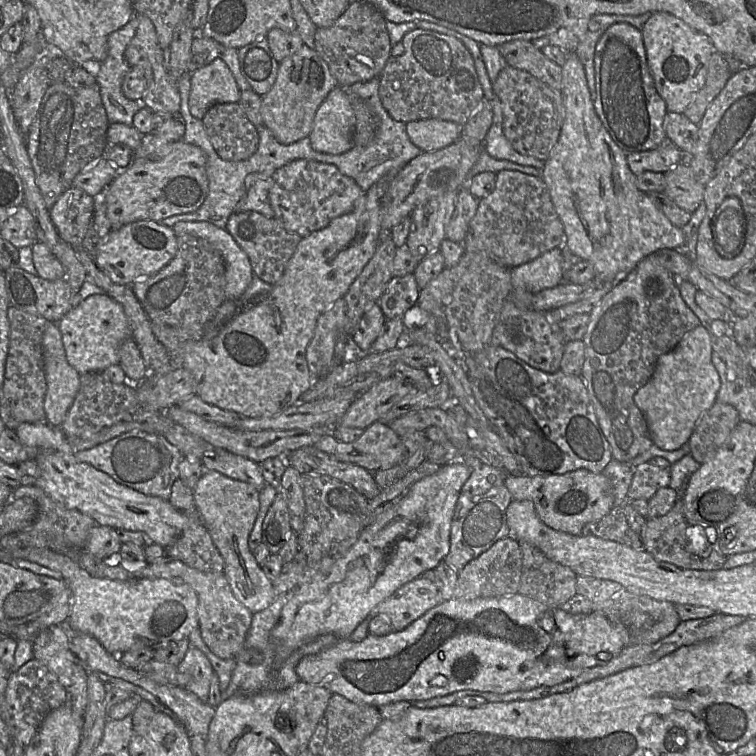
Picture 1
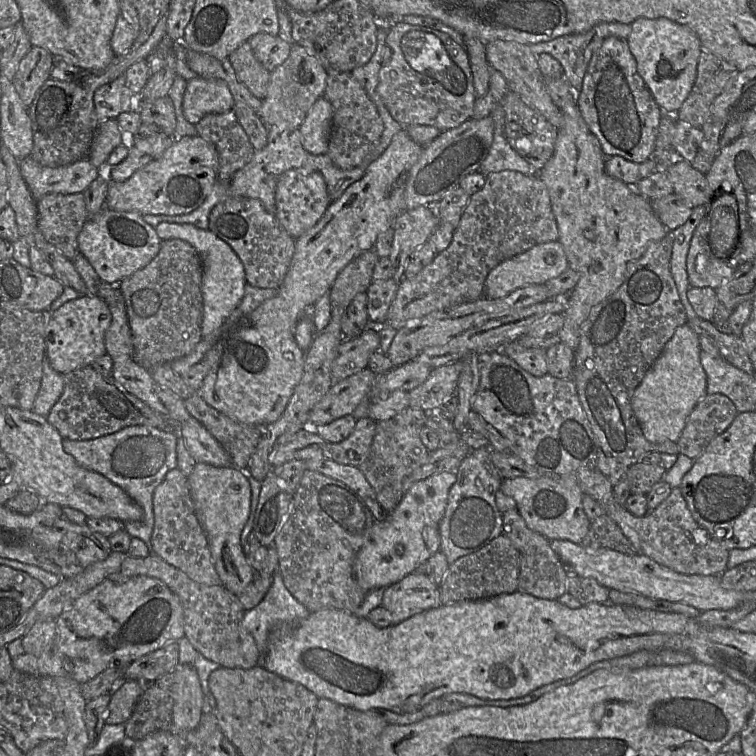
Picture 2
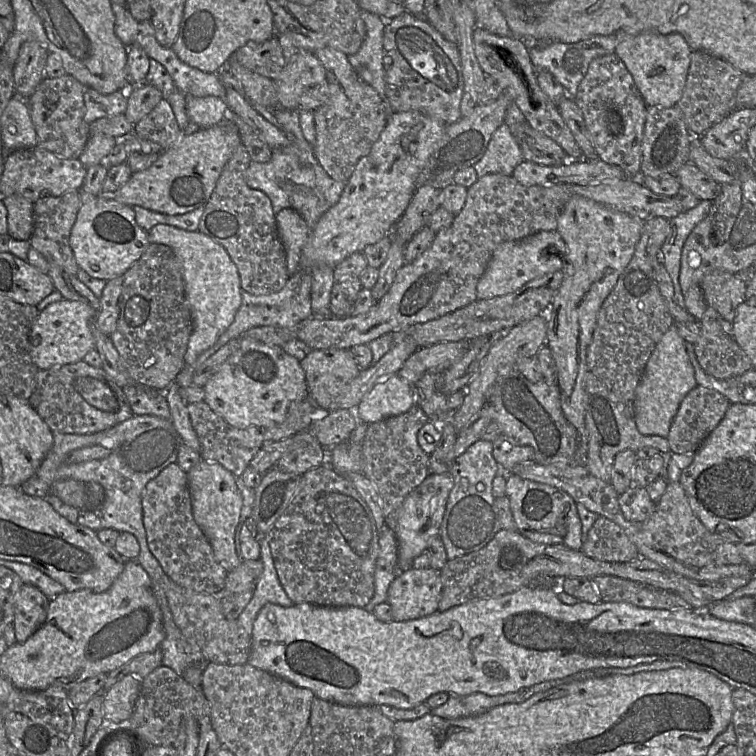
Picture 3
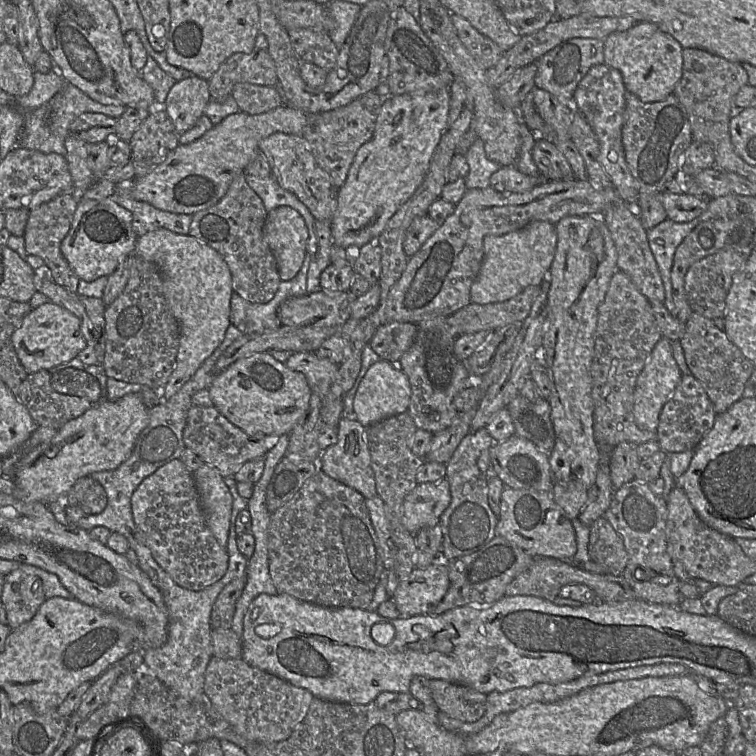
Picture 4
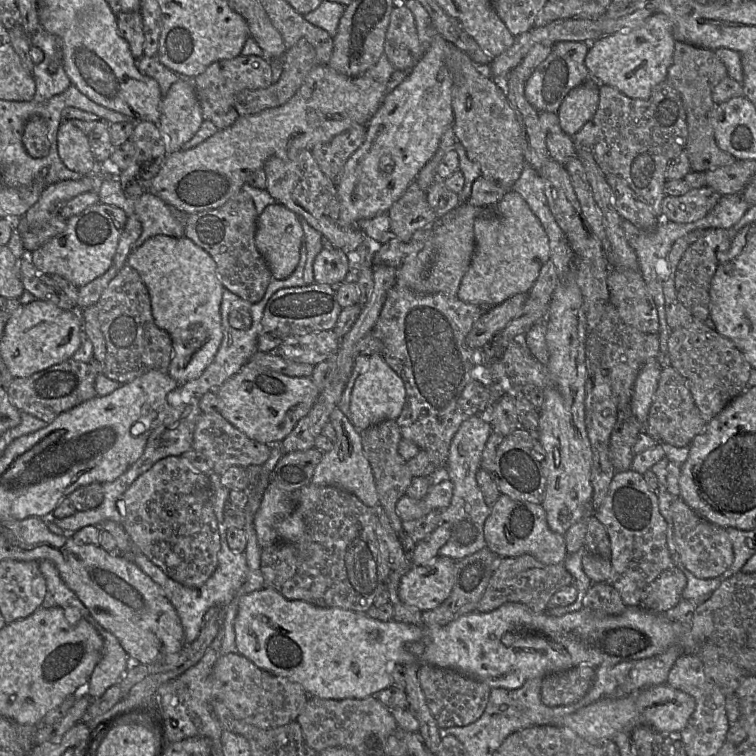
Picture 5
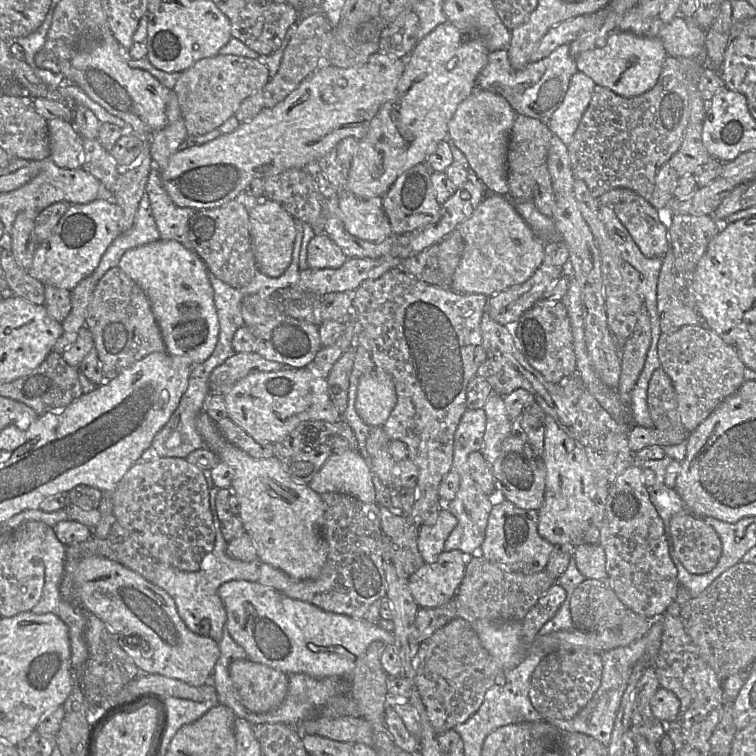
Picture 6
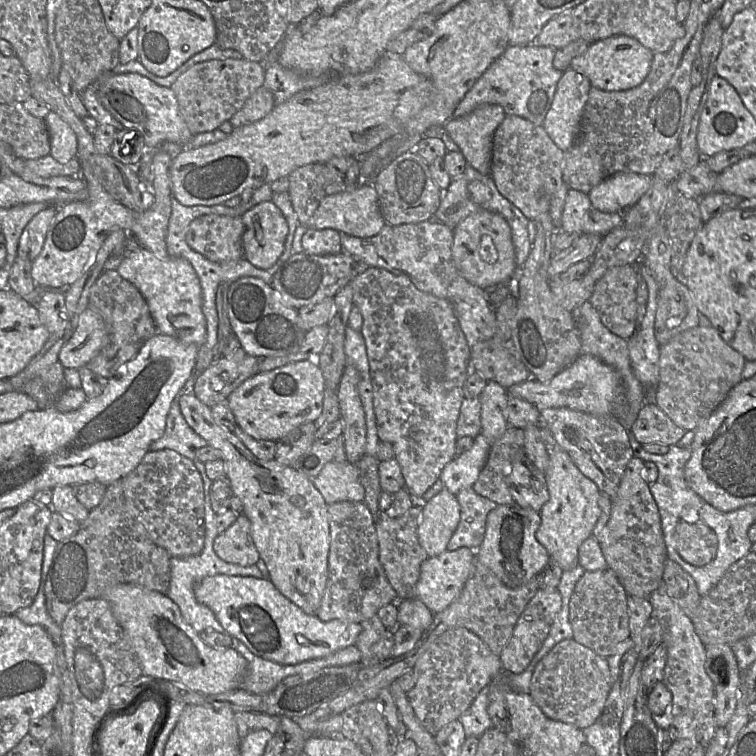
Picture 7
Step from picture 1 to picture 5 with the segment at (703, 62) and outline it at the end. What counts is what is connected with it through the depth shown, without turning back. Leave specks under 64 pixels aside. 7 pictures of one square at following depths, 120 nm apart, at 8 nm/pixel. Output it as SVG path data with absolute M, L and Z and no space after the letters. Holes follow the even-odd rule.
M655 13L641 26L602 37L590 42L584 63L590 76L612 86L633 99L648 99L654 88L667 80L675 50L672 20L664 13Z

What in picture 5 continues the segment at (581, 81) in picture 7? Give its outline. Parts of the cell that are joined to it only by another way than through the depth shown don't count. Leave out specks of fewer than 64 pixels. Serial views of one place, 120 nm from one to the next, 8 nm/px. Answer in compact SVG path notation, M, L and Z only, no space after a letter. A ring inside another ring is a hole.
M589 76L563 100L557 115L562 130L573 136L591 120L599 105L599 81Z

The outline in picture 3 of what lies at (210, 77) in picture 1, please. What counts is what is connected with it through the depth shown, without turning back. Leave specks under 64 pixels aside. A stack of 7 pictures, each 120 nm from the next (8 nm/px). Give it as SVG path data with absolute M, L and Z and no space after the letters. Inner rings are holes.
M186 95L186 112L189 119L200 127L209 127L226 119L231 111L225 100L217 96Z

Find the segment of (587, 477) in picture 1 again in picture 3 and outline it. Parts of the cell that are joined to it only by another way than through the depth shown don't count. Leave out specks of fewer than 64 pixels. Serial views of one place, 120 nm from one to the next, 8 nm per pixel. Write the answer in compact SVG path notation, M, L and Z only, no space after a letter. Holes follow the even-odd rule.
M508 474L506 496L510 501L517 531L521 535L536 543L563 545L571 550L582 551L584 541L577 503L569 494L553 486Z

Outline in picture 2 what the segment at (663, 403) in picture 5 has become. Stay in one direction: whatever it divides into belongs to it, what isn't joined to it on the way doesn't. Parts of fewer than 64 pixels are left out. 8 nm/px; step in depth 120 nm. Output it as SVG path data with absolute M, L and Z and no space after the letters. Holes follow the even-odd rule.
M720 393L707 394L689 414L677 441L681 454L695 461L705 451L709 443L731 425L737 414L736 406L727 396Z

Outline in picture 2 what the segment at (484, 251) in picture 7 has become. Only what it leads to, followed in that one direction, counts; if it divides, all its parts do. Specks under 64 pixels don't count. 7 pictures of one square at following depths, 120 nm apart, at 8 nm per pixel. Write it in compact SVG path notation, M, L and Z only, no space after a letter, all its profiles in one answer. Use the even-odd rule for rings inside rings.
M558 240L537 244L521 254L502 261L493 268L485 280L484 296L496 299L531 284L544 284L548 280L559 276L568 267L566 254Z

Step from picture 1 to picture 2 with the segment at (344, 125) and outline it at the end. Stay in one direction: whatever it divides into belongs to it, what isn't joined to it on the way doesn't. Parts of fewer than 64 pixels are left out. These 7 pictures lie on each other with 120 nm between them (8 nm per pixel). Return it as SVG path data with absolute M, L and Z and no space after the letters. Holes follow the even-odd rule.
M319 98L307 112L299 127L305 150L314 155L325 155L332 127L333 108L328 100Z

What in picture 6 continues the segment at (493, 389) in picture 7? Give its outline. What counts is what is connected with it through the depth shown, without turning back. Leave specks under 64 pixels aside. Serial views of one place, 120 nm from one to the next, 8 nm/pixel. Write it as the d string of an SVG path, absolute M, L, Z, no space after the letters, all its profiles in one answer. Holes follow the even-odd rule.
M493 392L484 405L486 428L479 452L490 465L498 458L503 441L516 431L516 424L509 418L504 399Z

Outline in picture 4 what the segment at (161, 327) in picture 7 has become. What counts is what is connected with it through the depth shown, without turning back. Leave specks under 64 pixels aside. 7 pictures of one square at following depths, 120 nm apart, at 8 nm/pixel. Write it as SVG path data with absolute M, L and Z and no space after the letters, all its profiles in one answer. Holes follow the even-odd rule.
M165 228L139 237L133 254L158 267L165 299L180 325L176 364L163 389L163 400L168 400L222 343L230 324L230 302L234 293L232 276L227 263L216 250L189 234L178 234Z

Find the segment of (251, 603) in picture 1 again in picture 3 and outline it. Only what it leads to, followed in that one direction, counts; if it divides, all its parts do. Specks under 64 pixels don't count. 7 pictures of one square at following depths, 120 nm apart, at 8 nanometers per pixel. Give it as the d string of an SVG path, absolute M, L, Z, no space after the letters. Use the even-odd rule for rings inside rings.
M200 460L187 476L194 520L208 539L216 561L230 572L243 560L237 555L235 546L235 532L243 506L236 477L220 464L206 460Z

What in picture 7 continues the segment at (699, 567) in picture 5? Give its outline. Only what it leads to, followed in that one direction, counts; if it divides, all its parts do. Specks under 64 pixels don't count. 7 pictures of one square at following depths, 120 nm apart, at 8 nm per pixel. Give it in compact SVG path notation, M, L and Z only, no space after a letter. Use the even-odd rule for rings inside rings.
M679 522L676 526L675 540L680 557L695 567L709 564L716 556L717 537L705 525Z

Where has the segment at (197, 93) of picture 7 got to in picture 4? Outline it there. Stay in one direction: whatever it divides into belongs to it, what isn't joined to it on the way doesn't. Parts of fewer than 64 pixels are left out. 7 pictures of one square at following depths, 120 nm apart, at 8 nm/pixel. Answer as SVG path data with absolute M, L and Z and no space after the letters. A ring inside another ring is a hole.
M267 49L238 52L228 57L208 80L210 99L224 102L232 94L235 84L240 82L276 86L276 67Z

